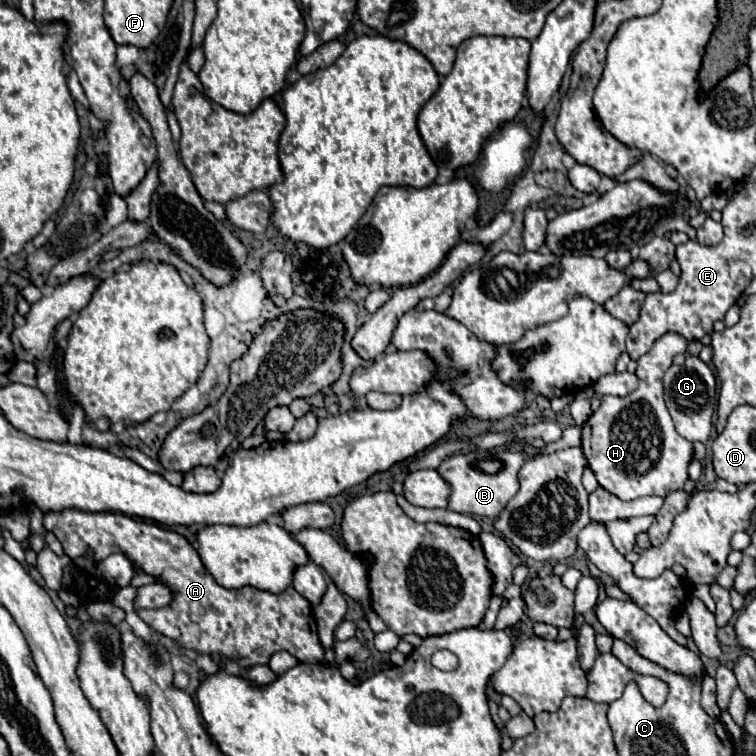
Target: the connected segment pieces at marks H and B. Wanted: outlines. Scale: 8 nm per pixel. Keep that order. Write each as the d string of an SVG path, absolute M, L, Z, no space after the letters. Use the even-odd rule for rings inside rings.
M664 334L662 338L658 338L650 348L650 352L638 358L636 374L640 386L624 398L602 396L600 408L582 426L582 450L588 458L590 470L594 472L598 484L606 488L610 494L618 496L620 500L636 500L642 496L666 496L672 490L680 490L688 480L688 464L694 452L692 442L688 442L674 430L674 422L662 398L662 376L670 368L672 358L680 352L686 352L686 344L688 342L678 334Z
M498 450L492 452L490 458L500 460L502 468L496 474L486 474L478 462L480 462L482 454L478 452L470 452L470 454L458 454L458 456L450 456L446 458L440 466L438 472L442 474L442 478L452 486L452 494L450 494L450 506L448 510L454 512L462 512L462 514L472 514L472 516L488 516L488 518L498 518L500 512L508 506L508 502L516 496L516 492L520 490L520 482L518 482L518 472L522 468L522 464L530 458L524 452L516 452L516 450Z

